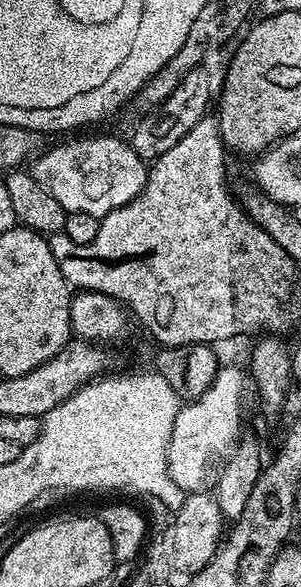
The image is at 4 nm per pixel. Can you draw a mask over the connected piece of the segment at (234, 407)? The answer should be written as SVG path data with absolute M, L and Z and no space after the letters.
M222 366L201 397L179 407L166 461L170 467L170 477L183 492L205 492L217 484L220 469L227 463L243 435L242 411L250 398L252 400L251 377L238 368Z

